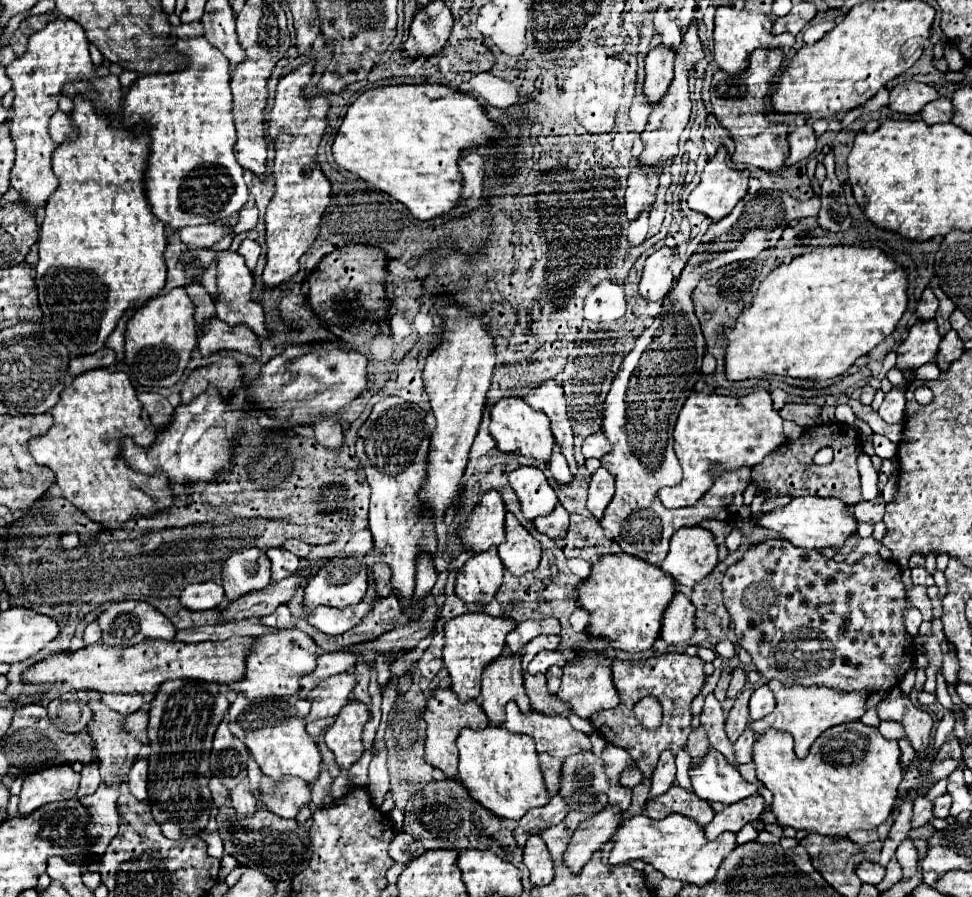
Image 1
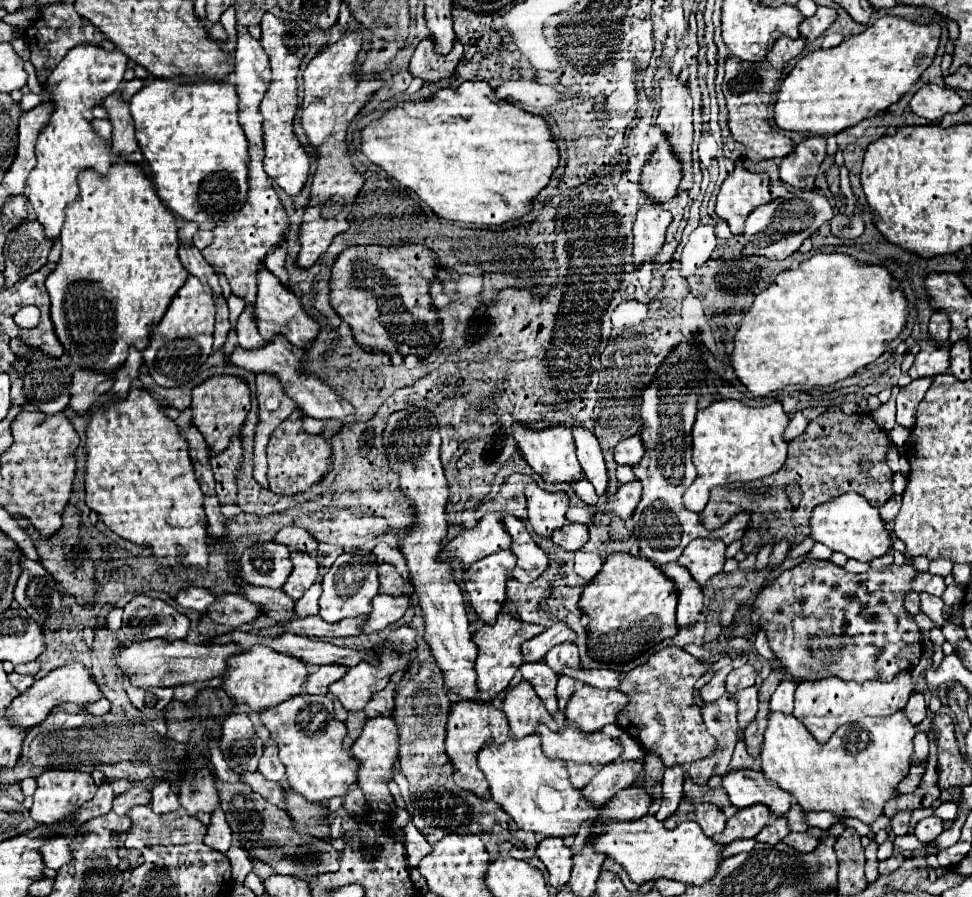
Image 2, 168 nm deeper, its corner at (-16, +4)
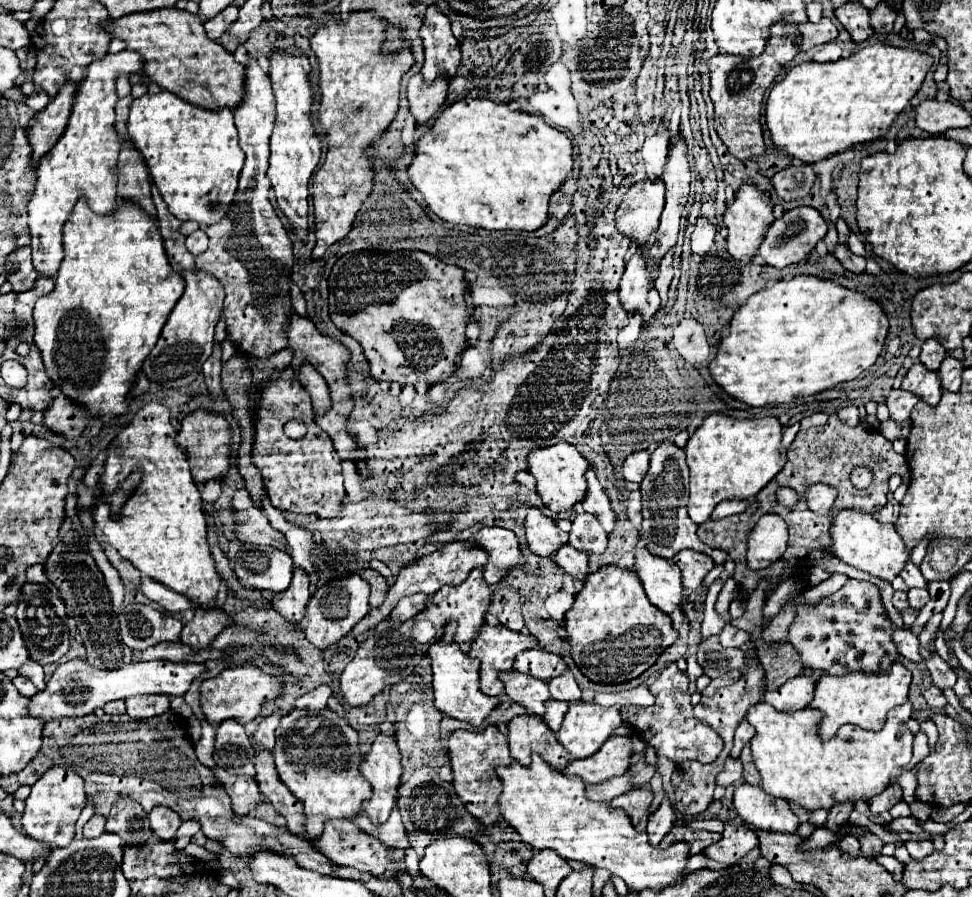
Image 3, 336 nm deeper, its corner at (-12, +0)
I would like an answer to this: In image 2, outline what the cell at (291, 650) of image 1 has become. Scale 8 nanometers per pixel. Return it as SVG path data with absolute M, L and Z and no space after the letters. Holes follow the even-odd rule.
M254 645L248 651L228 659L228 673L224 675L224 689L228 695L240 703L248 703L252 711L262 711L266 707L274 707L298 693L308 679L310 671L302 659L296 659L288 653L278 653L268 645Z

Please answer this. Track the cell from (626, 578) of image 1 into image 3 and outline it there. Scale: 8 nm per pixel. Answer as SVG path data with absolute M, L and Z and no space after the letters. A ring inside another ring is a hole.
M616 565L602 567L584 579L584 587L576 593L574 605L564 617L564 629L566 629L566 641L570 643L570 657L574 659L582 675L588 677L592 683L614 683L614 685L640 677L646 669L650 669L656 663L662 651L668 649L678 639L678 631L672 627L670 617L648 601L638 575L634 571L626 571Z

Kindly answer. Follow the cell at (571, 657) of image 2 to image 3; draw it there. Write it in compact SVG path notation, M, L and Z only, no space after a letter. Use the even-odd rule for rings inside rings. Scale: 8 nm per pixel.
M566 671L560 677L554 677L548 683L548 687L550 687L550 697L556 701L568 701L568 703L580 701L580 687L570 671Z

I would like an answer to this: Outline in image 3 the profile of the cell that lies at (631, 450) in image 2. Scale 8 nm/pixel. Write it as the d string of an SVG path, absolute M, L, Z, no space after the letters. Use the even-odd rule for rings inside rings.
M638 451L638 453L628 455L626 461L624 461L624 467L622 467L624 479L640 483L648 473L648 461L650 461L650 453L648 451Z

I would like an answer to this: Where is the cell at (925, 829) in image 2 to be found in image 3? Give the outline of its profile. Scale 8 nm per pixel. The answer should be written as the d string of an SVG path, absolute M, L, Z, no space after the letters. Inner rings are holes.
M908 841L906 849L908 849L910 857L916 859L916 861L922 861L924 857L928 857L934 851L932 841Z

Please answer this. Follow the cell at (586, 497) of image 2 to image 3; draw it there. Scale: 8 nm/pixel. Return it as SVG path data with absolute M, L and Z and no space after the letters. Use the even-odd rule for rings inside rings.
M578 513L572 521L570 531L570 545L578 551L602 555L608 545L608 535L604 533L602 525L590 513Z

